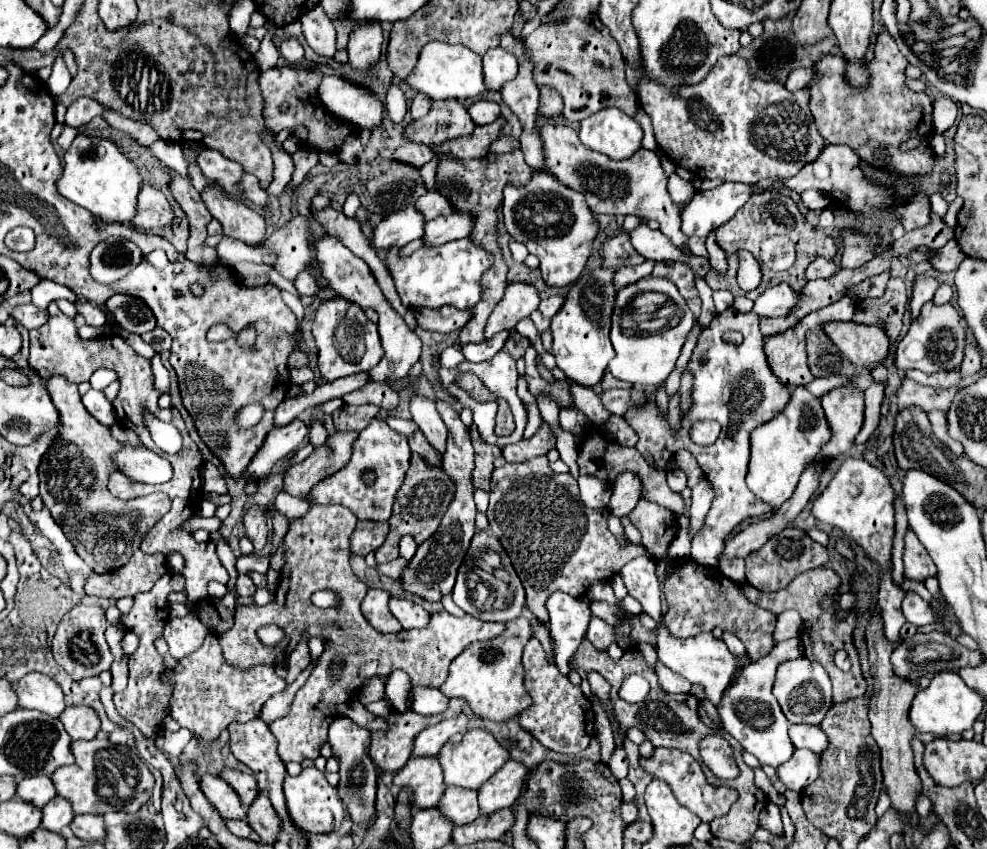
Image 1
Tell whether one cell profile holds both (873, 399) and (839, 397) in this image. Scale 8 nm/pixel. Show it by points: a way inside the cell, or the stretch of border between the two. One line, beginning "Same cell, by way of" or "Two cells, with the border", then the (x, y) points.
Two cells, with the border (855, 445), (855, 437), (861, 431), (864, 421), (865, 390)

